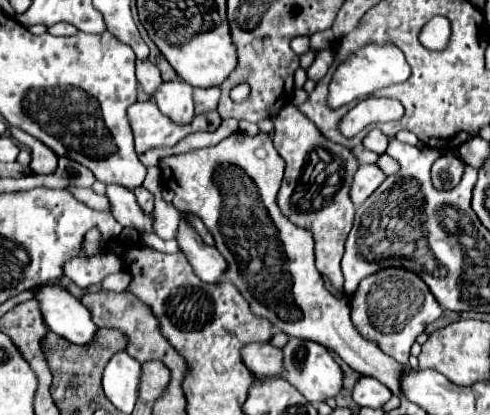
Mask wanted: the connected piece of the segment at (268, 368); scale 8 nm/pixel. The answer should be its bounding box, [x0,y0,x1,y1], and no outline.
[241,343,281,375]

